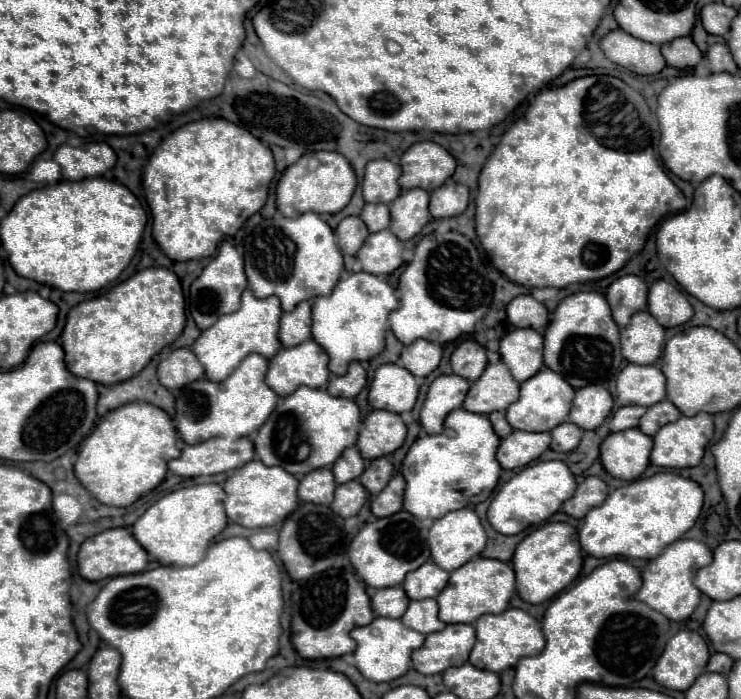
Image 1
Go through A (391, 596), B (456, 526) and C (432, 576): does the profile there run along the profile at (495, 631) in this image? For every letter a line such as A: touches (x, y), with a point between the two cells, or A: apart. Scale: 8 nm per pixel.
A: apart
B: apart
C: apart

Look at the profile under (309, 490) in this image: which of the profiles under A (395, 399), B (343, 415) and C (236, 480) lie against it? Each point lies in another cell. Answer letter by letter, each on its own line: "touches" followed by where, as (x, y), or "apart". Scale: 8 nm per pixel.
A: apart
B: touches (315, 469)
C: touches (297, 490)

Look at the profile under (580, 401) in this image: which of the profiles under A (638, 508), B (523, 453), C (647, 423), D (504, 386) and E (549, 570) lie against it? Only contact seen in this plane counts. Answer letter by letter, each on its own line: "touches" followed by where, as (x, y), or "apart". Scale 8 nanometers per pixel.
A: apart
B: apart
C: apart
D: apart
E: apart

